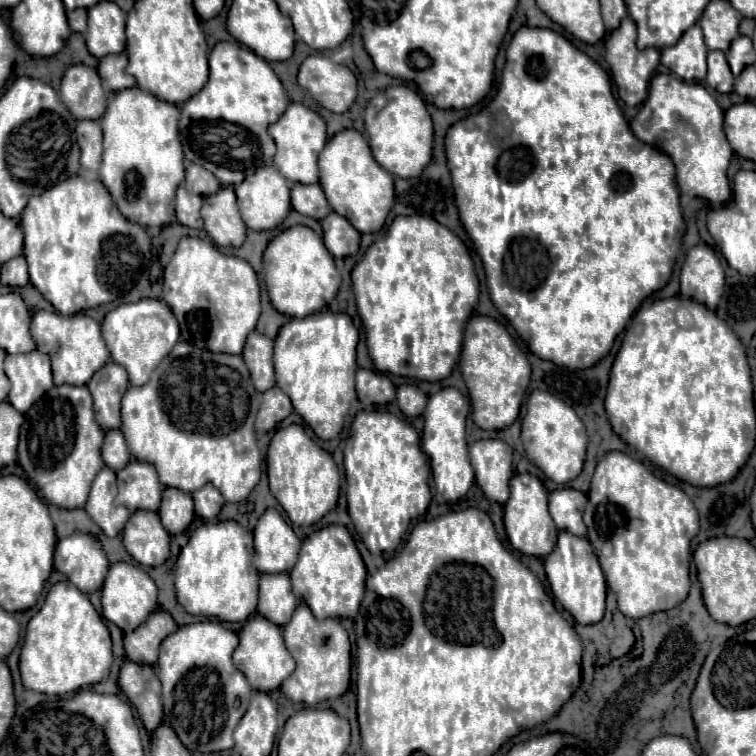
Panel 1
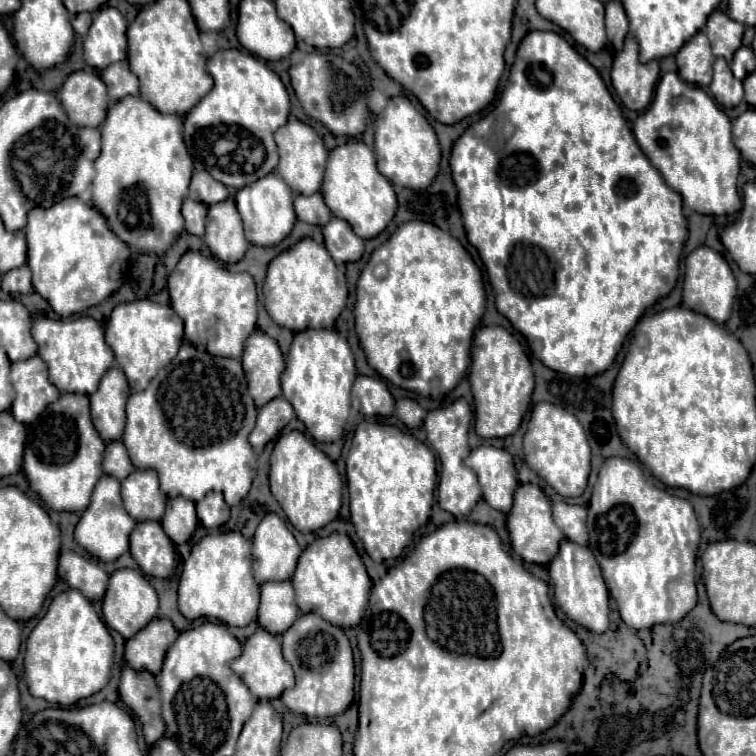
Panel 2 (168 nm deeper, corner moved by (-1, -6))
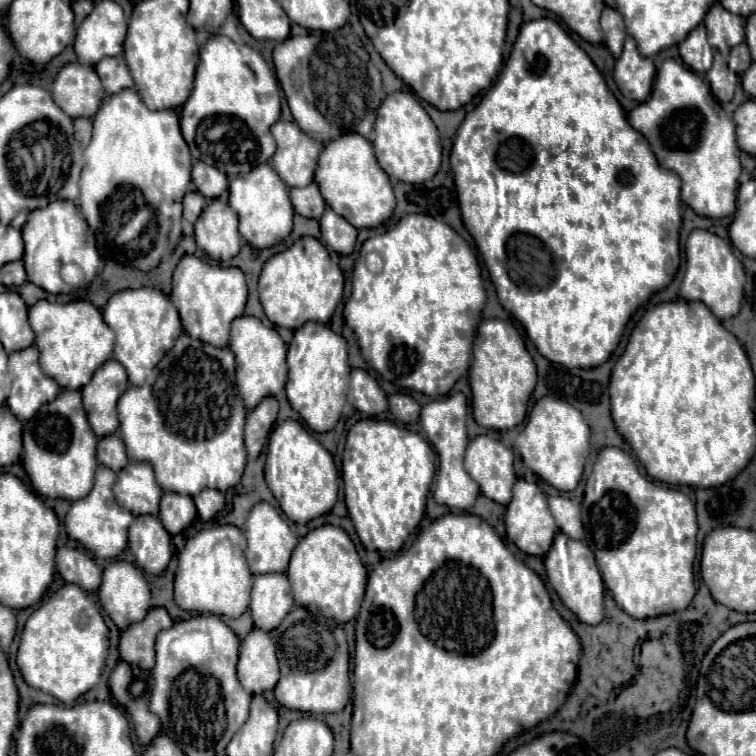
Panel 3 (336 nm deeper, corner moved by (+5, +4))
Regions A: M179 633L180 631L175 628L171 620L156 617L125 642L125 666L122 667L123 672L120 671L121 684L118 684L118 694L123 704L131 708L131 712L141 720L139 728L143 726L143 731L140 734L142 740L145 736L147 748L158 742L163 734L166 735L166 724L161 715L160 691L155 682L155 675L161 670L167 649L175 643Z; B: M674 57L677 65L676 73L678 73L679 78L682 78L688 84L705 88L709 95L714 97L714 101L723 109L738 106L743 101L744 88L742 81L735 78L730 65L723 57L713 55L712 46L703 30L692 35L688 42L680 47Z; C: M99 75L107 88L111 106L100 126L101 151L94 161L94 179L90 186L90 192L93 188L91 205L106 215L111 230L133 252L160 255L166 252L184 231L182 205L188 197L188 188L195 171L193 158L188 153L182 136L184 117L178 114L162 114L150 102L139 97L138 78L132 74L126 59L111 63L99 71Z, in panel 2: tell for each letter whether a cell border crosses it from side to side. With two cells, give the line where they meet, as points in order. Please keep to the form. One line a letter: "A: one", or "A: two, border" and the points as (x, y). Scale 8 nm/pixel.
A: two, border (125, 665), (128, 664), (135, 669), (146, 669), (154, 675)
B: two, border (716, 57), (712, 63), (711, 78), (706, 89)
C: two, border (138, 96), (127, 95), (111, 104)

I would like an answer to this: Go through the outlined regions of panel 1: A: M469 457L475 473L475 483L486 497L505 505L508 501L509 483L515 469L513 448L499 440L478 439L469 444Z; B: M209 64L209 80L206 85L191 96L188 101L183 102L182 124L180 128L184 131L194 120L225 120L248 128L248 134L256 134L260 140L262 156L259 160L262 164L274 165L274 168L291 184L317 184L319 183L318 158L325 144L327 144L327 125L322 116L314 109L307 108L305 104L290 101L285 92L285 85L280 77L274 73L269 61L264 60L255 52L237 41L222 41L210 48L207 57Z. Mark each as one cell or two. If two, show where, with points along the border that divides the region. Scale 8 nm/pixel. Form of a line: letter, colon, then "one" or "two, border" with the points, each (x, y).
A: one
B: two, border (290, 101), (279, 118), (268, 128), (268, 134), (273, 139), (276, 149), (273, 164)

